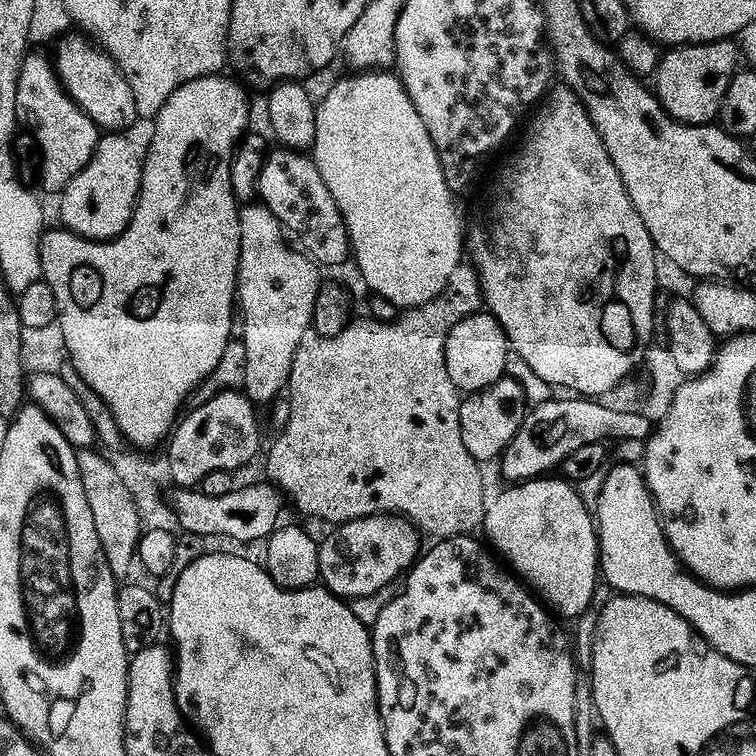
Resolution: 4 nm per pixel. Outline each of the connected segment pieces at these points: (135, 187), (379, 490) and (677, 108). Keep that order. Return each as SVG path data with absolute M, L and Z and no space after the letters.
M108 134L96 147L94 158L88 165L68 183L62 193L64 201L60 204L60 216L64 219L63 227L75 232L86 240L114 240L130 226L132 215L136 209L136 199L140 196L140 183L144 177L144 161L142 152L135 148L124 134Z
M462 266L450 274L450 282L444 292L421 308L414 308L403 313L397 324L379 324L376 320L360 320L349 323L337 336L322 336L310 330L302 338L298 346L298 354L294 354L294 366L290 370L286 397L288 396L288 421L284 424L284 433L276 440L276 445L268 452L266 476L285 497L296 503L296 508L304 516L313 516L316 520L325 520L330 526L348 524L352 520L364 520L368 516L391 516L406 518L415 525L425 537L436 536L437 541L451 540L453 536L467 536L475 533L484 523L486 499L484 500L484 476L481 465L477 464L470 450L466 450L466 442L462 442L462 422L460 406L462 393L454 386L450 378L450 370L446 370L446 342L450 338L450 330L458 326L466 318L477 315L482 308L480 277L472 266Z
M735 39L673 47L660 57L660 69L654 77L655 95L661 106L683 124L713 123L719 117L726 90L730 90L730 82L741 67L740 60L742 64L742 52Z

